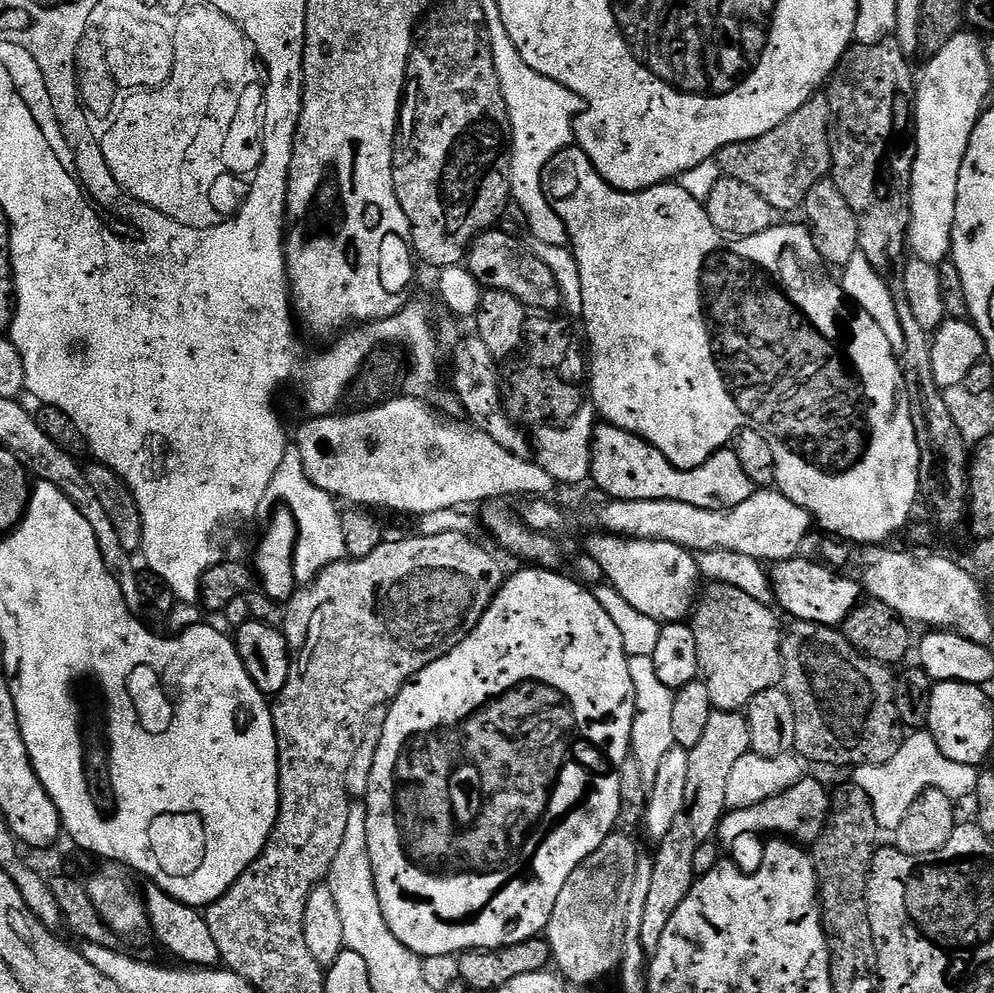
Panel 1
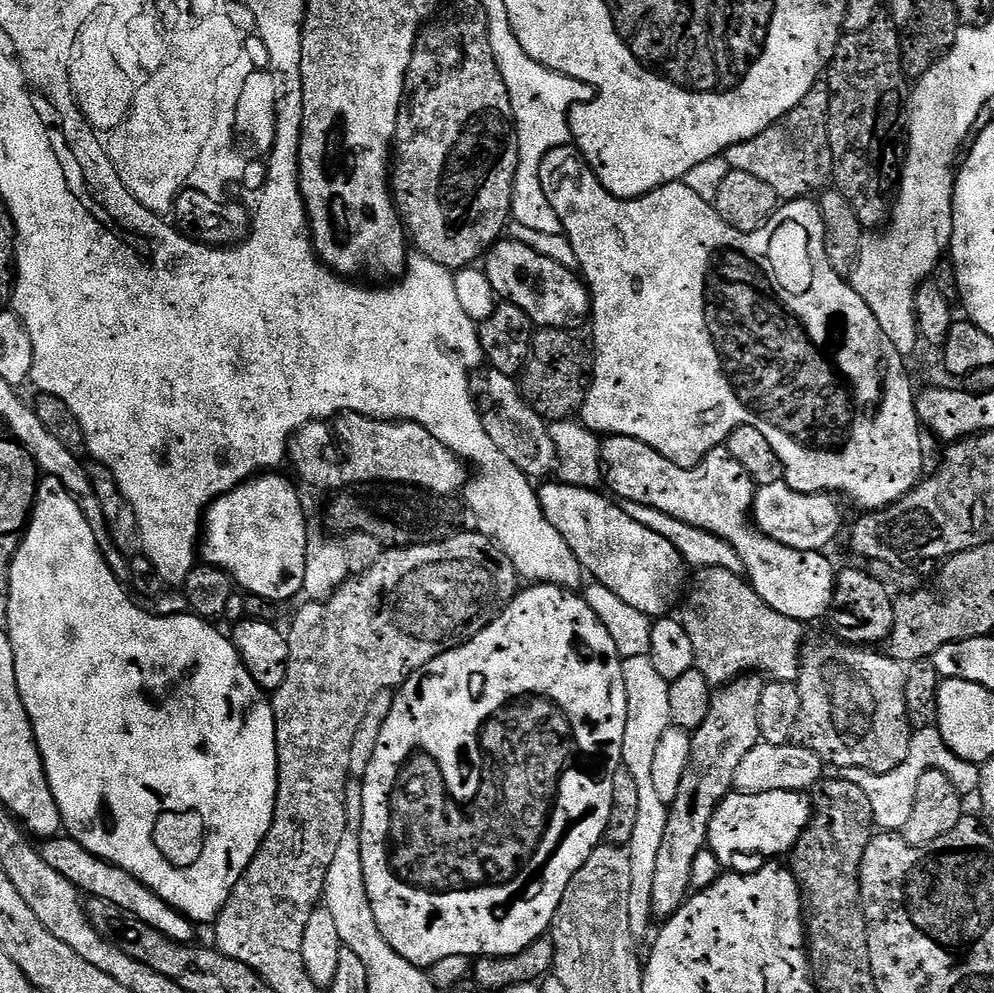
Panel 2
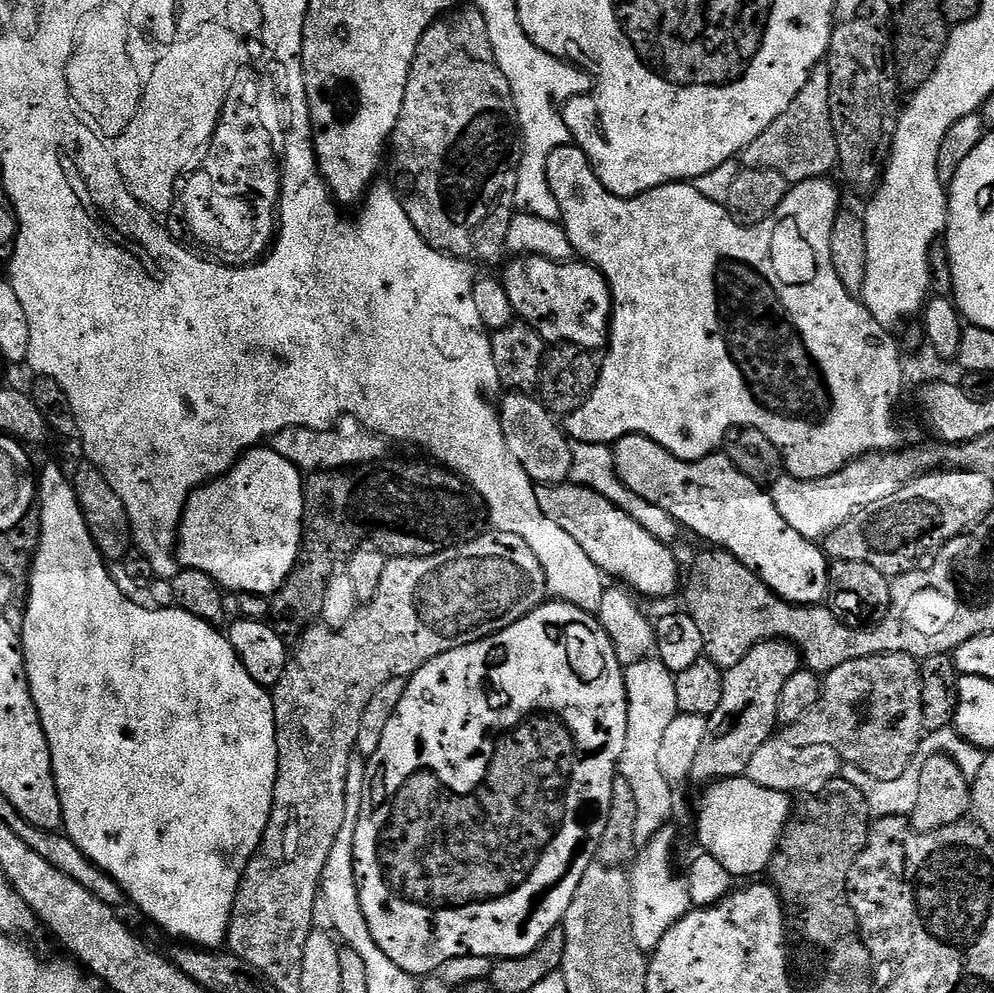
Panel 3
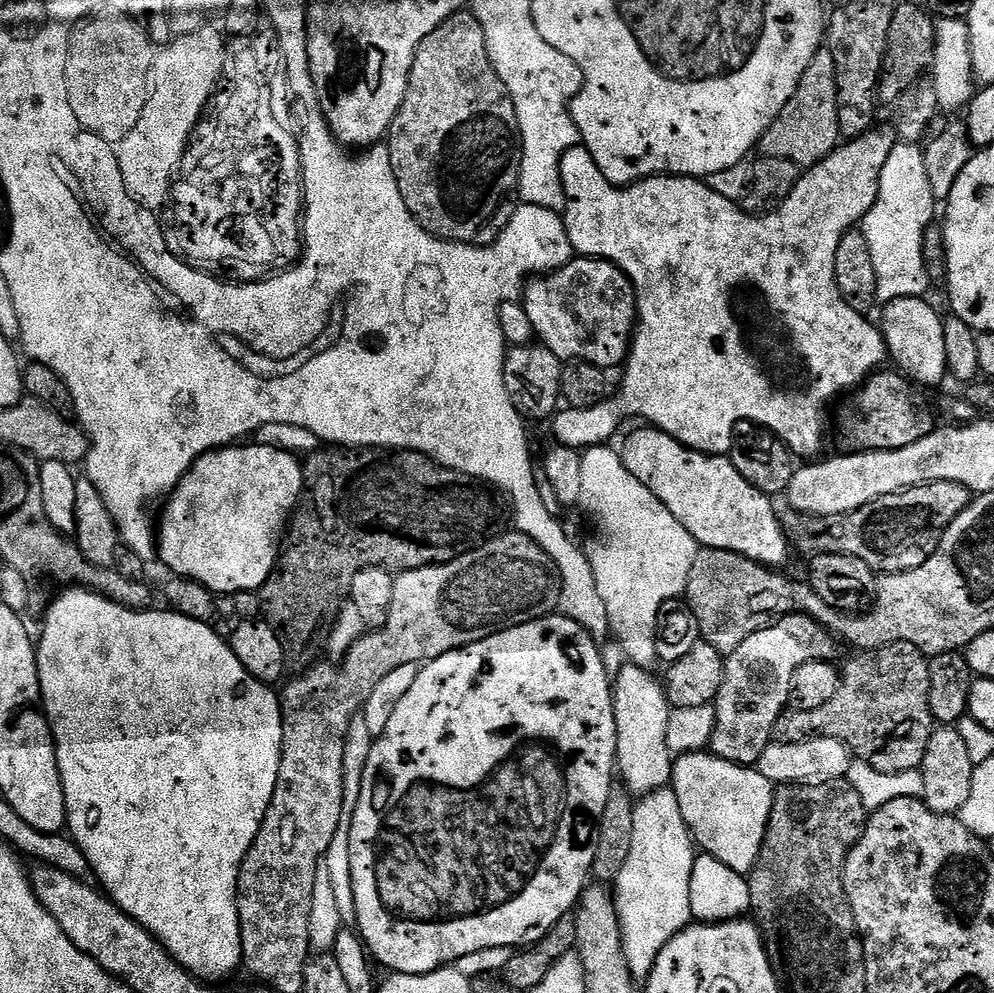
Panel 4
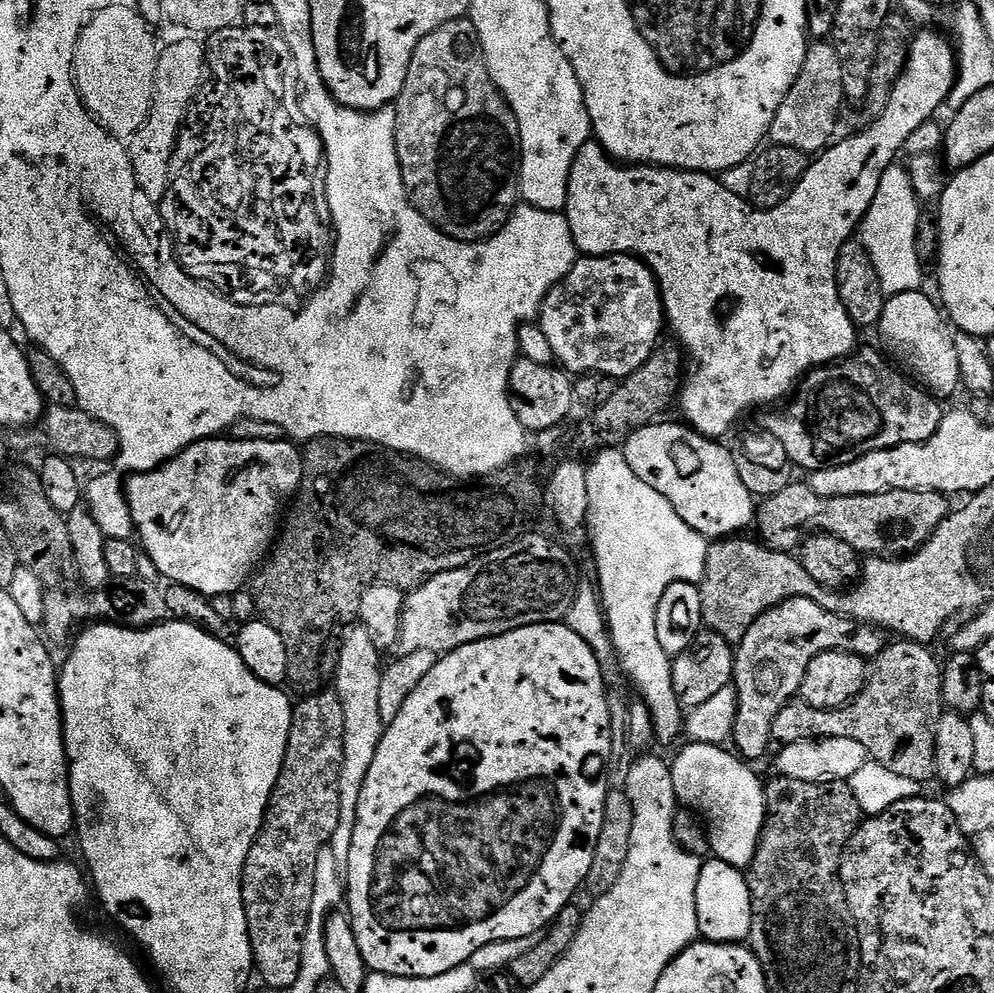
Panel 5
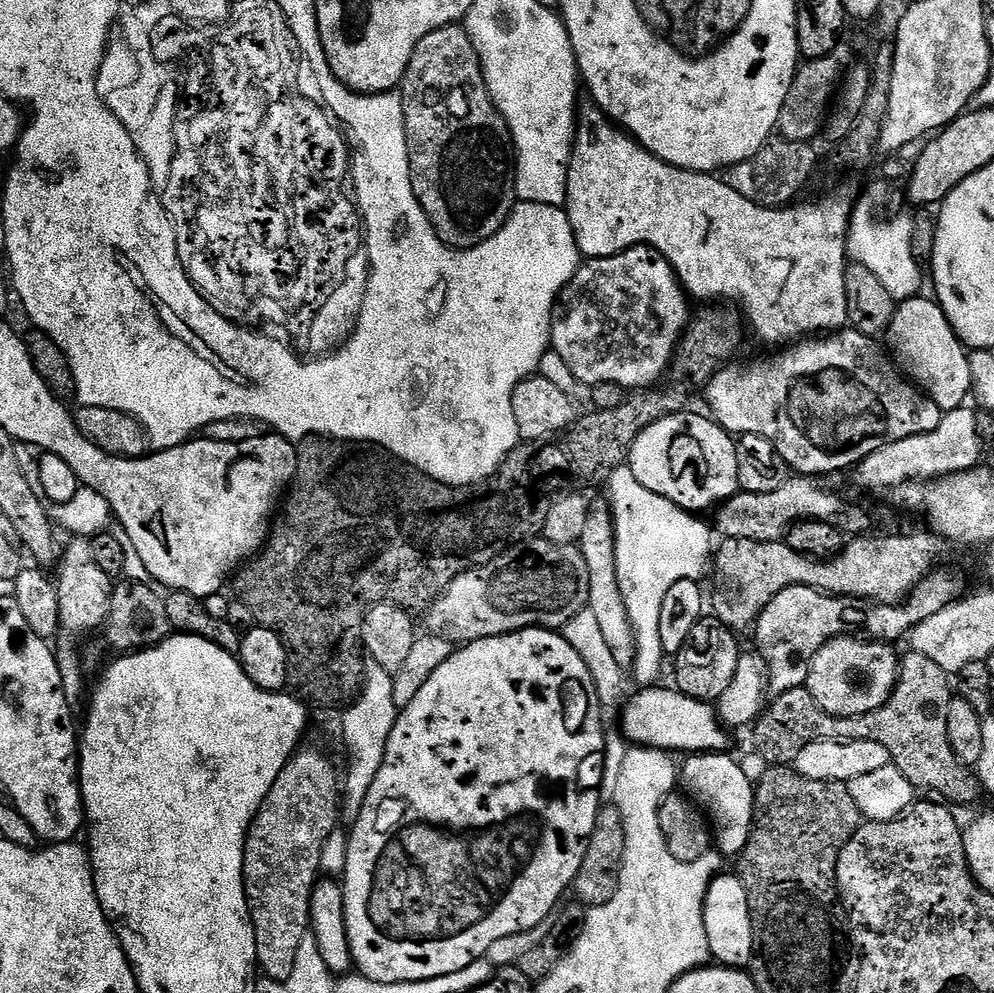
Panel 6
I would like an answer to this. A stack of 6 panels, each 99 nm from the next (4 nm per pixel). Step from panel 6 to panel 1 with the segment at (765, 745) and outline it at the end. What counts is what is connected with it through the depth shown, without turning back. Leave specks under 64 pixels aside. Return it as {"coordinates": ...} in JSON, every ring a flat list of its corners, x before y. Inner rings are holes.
{"coordinates":[[792,620,789,625,789,628,787,625,780,642,780,653,782,654,782,666,784,667,784,682,782,687,784,693,790,698,790,706,794,706,795,751,799,753,805,761,813,760,816,764,833,764,836,768,849,768,849,770,858,769,864,764,890,762,890,758,894,758,894,754,898,754,898,750,904,745,906,735,906,729,904,725,900,723,898,710,894,706,896,676,894,675,893,669,889,667,889,665,867,660,862,653,858,650,854,650,854,646,850,646,850,642,846,642,843,631,837,630,835,627,827,624,806,622,805,620]]}

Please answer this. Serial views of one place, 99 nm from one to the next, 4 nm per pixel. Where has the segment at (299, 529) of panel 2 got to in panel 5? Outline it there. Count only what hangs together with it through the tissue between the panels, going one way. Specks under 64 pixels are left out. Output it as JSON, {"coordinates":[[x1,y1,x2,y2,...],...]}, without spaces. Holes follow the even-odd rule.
{"coordinates":[[213,438,200,440,186,450,182,450,173,460,162,464,153,472,138,472,127,477,122,491,128,499,132,521,136,527,135,535,140,536,143,555,148,556,159,570,165,581,181,584,190,590,198,590,203,596,231,596,233,592,241,591,251,581,254,569,269,555,274,541,278,536,278,525,282,520,280,503,291,501,302,482,302,462,304,457,301,449,295,443,283,440,234,440,231,438]]}

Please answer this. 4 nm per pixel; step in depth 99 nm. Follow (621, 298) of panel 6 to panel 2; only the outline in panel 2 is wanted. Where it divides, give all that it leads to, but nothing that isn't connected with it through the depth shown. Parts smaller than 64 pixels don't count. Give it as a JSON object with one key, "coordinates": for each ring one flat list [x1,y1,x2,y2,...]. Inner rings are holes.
{"coordinates":[[508,239,497,240,482,260,486,278,490,278,497,297,518,306,518,310,526,310,537,329,576,330,583,320,585,323,592,310,592,293,587,283,573,269,554,262,554,258,546,258,546,254,538,254,538,250,526,246,520,239]]}

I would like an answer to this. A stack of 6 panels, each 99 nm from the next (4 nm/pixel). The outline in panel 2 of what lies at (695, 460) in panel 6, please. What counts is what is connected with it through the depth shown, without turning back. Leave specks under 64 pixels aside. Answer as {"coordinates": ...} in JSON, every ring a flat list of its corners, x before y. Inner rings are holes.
{"coordinates":[[609,436,600,445,600,462,604,466,604,480,612,487,613,497,621,496,632,504,653,508,661,517,672,516,690,527,700,528,701,531,709,532,728,542,742,558,748,583,760,595,762,602,770,606,770,610,778,610,778,614,786,614,786,618,805,622,820,620,823,616,825,619,829,615,832,595,836,593,837,569,832,568,831,562,824,557,823,551,794,550,770,538,756,527,751,514,752,504,756,500,757,485,753,484,750,474,746,474,746,470,742,470,742,466,734,462,727,447,715,448,702,463,695,464,692,468,679,468,674,462,658,454,658,450,646,446,646,442,638,442,638,438]]}

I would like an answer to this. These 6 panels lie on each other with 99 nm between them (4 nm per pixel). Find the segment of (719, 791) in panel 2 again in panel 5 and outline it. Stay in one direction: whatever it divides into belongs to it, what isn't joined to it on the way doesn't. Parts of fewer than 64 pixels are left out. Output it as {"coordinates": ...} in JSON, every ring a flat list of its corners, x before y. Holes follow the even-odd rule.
{"coordinates":[[790,598,763,612,758,622,746,630,746,638,734,648,732,684,736,689,736,717,731,743,735,751,748,762,763,760,769,755,774,718,778,718,782,706,797,699,802,678,806,678,806,666,810,666,818,654,849,652,872,662,885,646,886,636,881,629,830,614,830,610,822,610,822,606,810,598]]}

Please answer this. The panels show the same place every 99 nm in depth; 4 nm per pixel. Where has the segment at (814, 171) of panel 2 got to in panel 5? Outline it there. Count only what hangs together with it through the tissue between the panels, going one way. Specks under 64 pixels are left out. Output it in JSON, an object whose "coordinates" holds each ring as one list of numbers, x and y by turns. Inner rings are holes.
{"coordinates":[[812,42,807,45,802,70,790,86,768,136,775,146,790,146,805,154,819,154,833,143,836,123,840,120,840,107,845,107,842,90,842,62,838,62,838,50,830,42]]}

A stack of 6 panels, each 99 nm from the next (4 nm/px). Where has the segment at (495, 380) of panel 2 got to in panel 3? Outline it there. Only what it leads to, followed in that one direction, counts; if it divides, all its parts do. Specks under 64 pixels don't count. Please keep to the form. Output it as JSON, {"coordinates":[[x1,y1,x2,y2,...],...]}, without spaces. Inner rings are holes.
{"coordinates":[[515,390,507,393,504,401,499,401,498,411,500,413,500,425,502,434,506,438,506,446,518,458,522,470,531,478,532,483,537,486,560,486,563,480,567,481,572,474,572,444,562,427,561,421,553,416,535,395,518,392]]}

